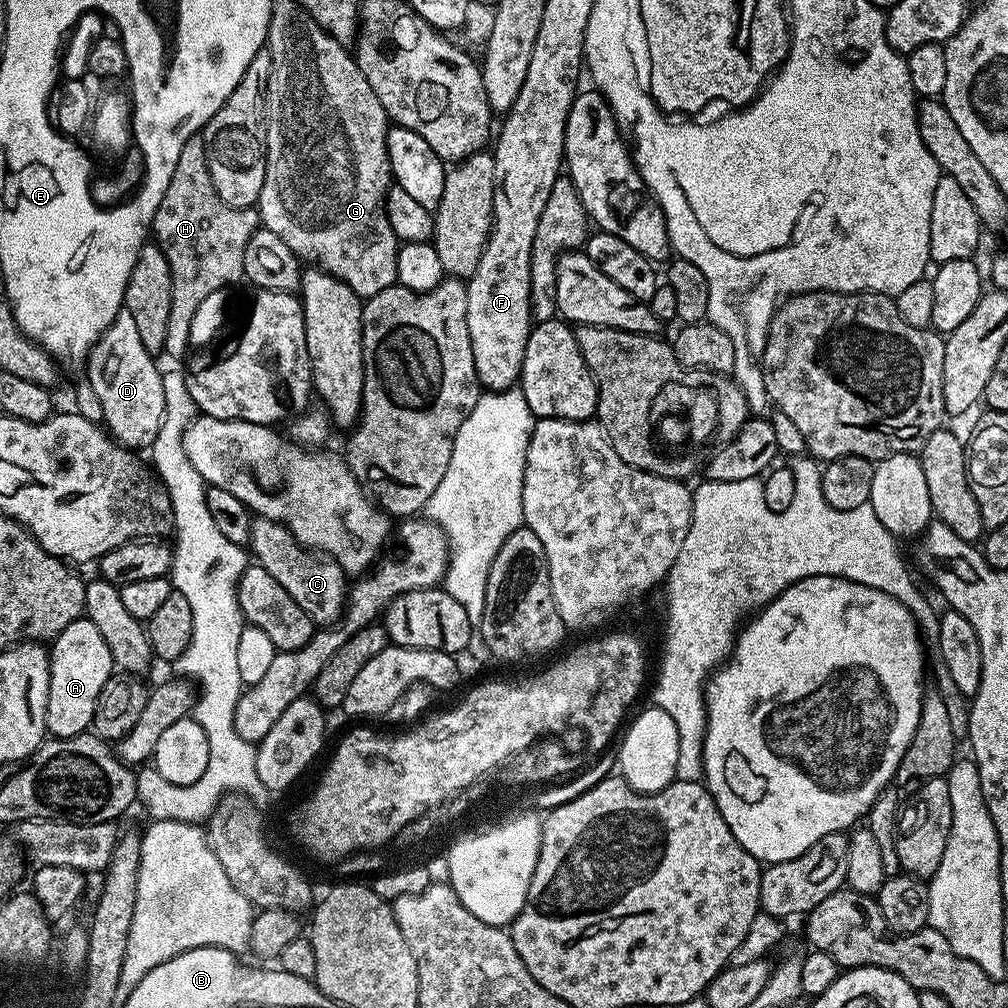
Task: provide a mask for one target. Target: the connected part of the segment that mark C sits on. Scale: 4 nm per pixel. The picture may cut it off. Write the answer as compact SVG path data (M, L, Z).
M263 518L253 519L250 552L255 563L260 564L302 610L312 619L313 625L331 626L343 617L346 611L346 573L331 558L325 558L309 550L293 538L284 524Z

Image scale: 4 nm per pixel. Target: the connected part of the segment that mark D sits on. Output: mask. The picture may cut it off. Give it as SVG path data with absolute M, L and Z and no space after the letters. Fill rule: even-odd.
M121 310L110 322L110 326L98 338L98 342L88 351L86 367L88 376L86 383L94 390L94 398L102 405L104 415L102 424L113 440L124 445L129 450L151 449L154 438L158 438L158 430L162 426L162 414L166 410L166 397L162 395L162 378L164 372L156 365L157 357L142 346L138 339L138 326L129 312Z

